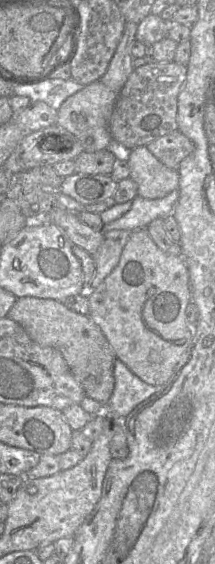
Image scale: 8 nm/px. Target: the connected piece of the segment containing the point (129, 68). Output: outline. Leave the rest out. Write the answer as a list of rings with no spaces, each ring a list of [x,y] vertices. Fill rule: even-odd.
[[[126,21],[121,40],[109,63],[101,82],[115,92],[120,92],[134,70],[134,58],[130,54],[130,43],[136,40],[138,24]]]

